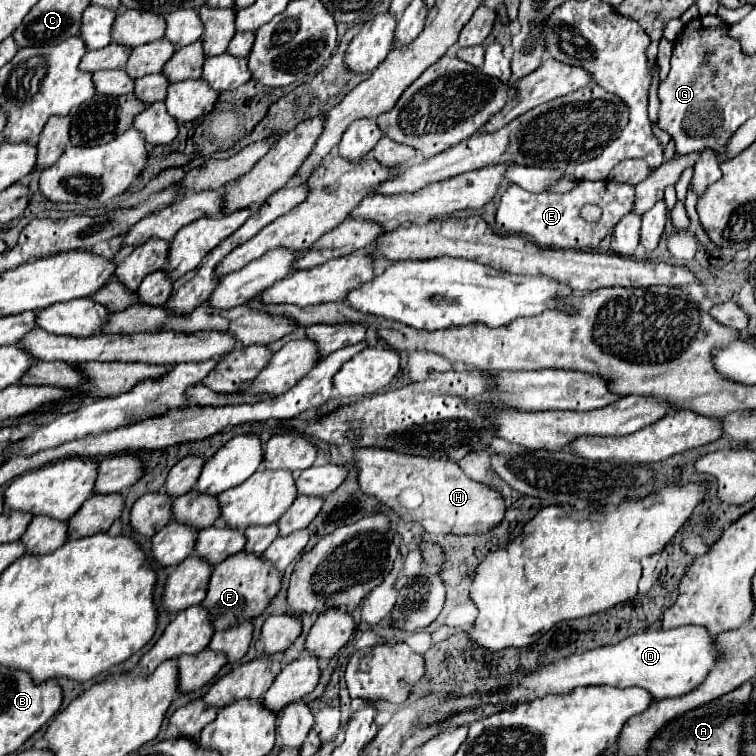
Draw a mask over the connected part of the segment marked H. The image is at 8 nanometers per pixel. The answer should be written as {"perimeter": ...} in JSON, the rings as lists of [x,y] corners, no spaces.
{"perimeter":[[[376,447],[356,451],[358,483],[366,495],[378,497],[400,517],[412,515],[414,521],[434,519],[448,523],[456,535],[486,533],[502,523],[506,505],[502,495],[488,485],[472,481],[454,461],[440,461],[434,457],[398,455],[398,451],[378,451]]]}

